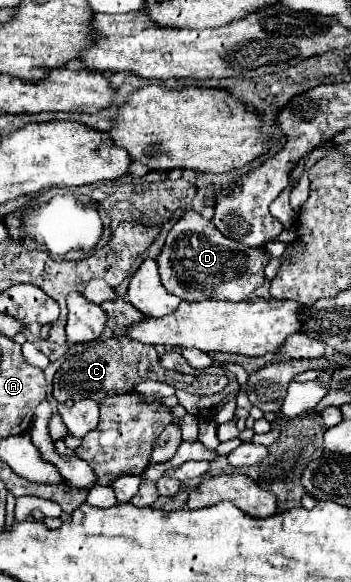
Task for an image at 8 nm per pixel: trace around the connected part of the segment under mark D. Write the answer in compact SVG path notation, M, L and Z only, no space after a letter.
M185 210L169 230L163 250L157 256L161 282L167 292L181 300L245 300L265 282L265 266L271 254L265 246L251 248L223 236L215 224L195 210Z

